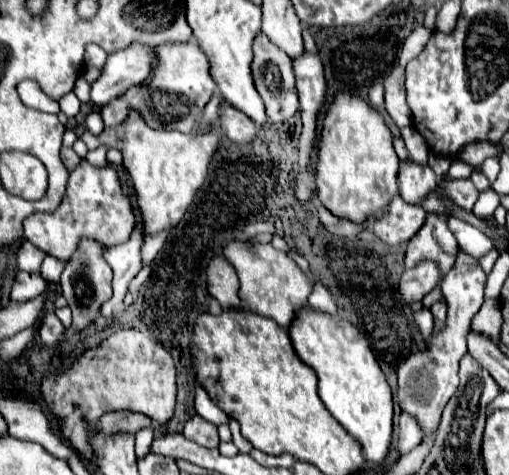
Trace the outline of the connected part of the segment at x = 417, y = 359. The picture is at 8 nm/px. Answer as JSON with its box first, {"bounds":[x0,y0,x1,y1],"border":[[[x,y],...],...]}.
{"bounds":[397,251,487,435],"border":[[[459,251],[453,269],[441,281],[441,289],[443,289],[445,299],[447,299],[445,327],[431,337],[431,343],[427,343],[425,349],[411,353],[401,363],[401,367],[397,371],[399,373],[399,389],[397,389],[399,405],[401,405],[401,409],[405,413],[411,413],[413,417],[417,417],[417,421],[421,423],[425,435],[437,431],[441,411],[447,405],[447,401],[453,397],[453,393],[457,391],[457,385],[459,385],[459,377],[457,377],[459,361],[467,353],[465,337],[469,333],[473,315],[483,305],[485,281],[487,281],[487,275],[479,267],[477,259],[471,257],[471,255],[465,255],[463,251]]]}

